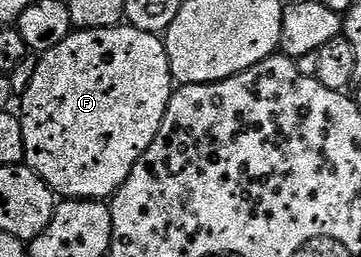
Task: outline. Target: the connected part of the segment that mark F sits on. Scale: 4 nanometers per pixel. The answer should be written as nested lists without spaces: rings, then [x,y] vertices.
[[[129,25],[110,29],[90,29],[89,31],[73,30],[72,34],[66,37],[66,41],[62,41],[62,45],[54,45],[54,49],[43,52],[36,59],[34,77],[30,77],[30,85],[24,90],[23,95],[19,96],[18,114],[22,125],[22,141],[26,141],[24,163],[30,169],[34,169],[34,173],[38,173],[38,177],[42,177],[42,181],[46,181],[46,185],[51,187],[57,196],[64,199],[111,200],[112,196],[116,194],[116,190],[126,181],[126,177],[130,177],[130,173],[142,157],[142,153],[146,153],[146,149],[150,149],[150,145],[162,125],[162,117],[166,117],[166,105],[170,105],[173,90],[174,80],[170,61],[164,48],[164,40],[159,34],[142,32],[142,30]]]

